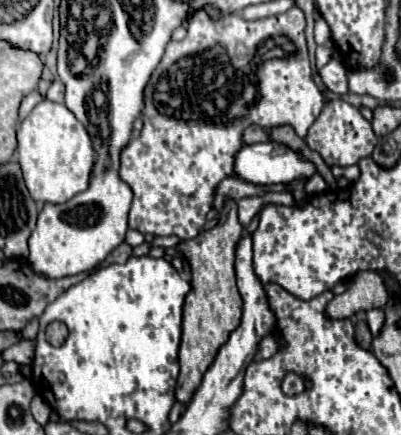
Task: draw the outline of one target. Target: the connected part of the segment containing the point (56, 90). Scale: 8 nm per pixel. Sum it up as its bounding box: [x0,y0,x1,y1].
[46,78,64,102]

